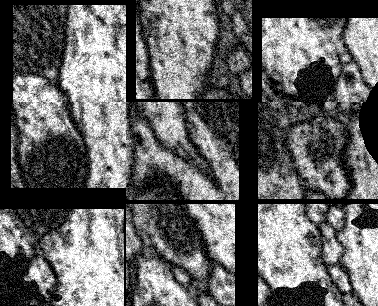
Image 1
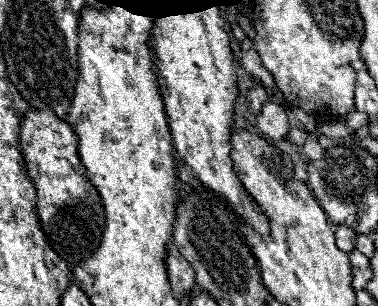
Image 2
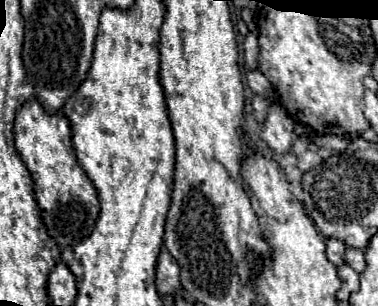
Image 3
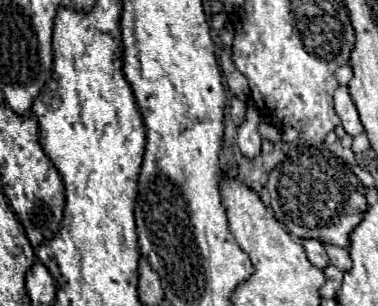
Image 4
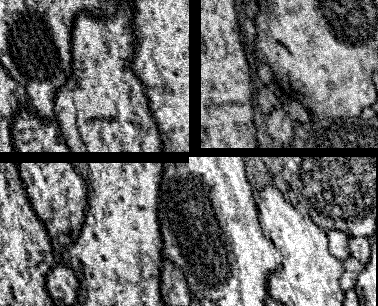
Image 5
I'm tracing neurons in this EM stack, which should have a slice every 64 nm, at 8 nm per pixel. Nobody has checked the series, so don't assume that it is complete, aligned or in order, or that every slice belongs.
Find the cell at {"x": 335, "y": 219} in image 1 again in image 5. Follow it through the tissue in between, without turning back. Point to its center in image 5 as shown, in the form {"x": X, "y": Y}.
{"x": 360, "y": 248}

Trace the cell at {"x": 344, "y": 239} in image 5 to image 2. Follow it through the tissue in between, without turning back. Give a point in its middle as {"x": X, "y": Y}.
{"x": 346, "y": 237}

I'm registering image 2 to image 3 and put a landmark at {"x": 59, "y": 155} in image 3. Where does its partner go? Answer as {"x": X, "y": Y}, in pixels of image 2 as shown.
{"x": 62, "y": 167}

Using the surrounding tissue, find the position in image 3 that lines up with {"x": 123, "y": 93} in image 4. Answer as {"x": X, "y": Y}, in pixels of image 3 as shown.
{"x": 153, "y": 101}

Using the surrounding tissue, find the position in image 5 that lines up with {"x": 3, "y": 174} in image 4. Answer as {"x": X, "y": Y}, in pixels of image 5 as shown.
{"x": 29, "y": 186}

